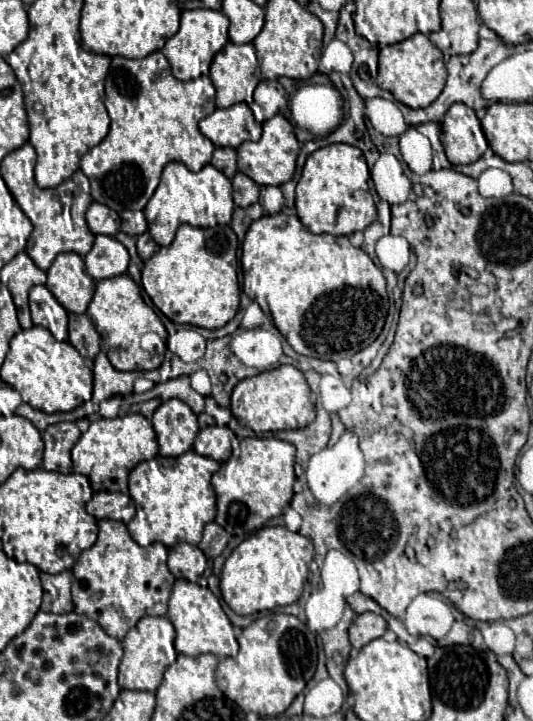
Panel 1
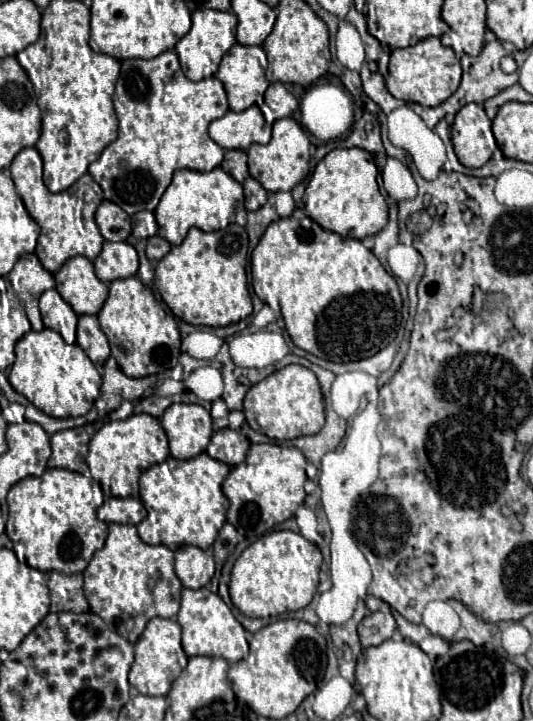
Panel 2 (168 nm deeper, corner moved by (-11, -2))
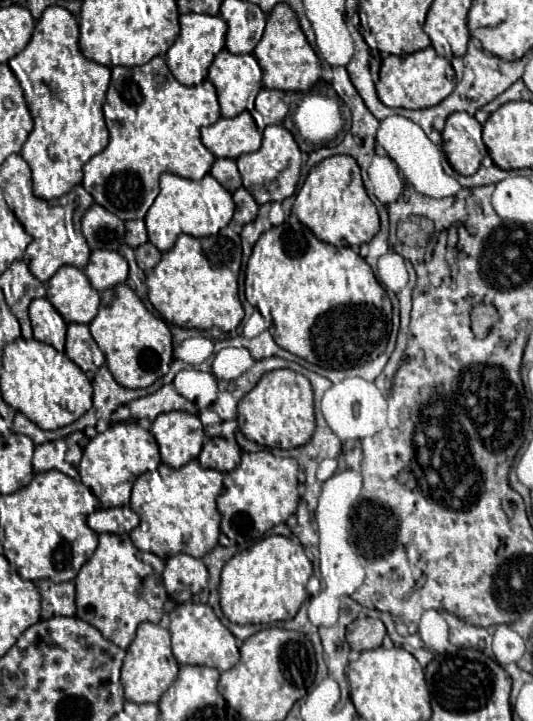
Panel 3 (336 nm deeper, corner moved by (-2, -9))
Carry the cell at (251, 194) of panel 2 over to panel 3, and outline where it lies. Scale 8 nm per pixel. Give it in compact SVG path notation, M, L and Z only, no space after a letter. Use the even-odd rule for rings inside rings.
M238 188L234 192L234 204L236 204L236 212L234 212L234 218L232 222L244 226L248 222L252 222L258 214L258 204L256 200L250 196L250 192L246 188Z

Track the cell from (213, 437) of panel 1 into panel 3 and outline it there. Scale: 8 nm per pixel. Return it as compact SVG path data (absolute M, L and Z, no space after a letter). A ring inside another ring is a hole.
M210 438L200 456L198 462L202 468L212 468L218 472L230 472L238 466L242 450L236 444L230 444L226 438Z

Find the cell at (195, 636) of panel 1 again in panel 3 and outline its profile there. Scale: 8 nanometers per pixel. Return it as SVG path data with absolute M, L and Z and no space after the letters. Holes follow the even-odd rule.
M184 602L178 604L170 612L171 647L174 658L180 664L200 664L210 666L220 672L230 670L240 660L237 639L230 634L230 630L218 620L214 610L208 604L196 604L196 602Z

